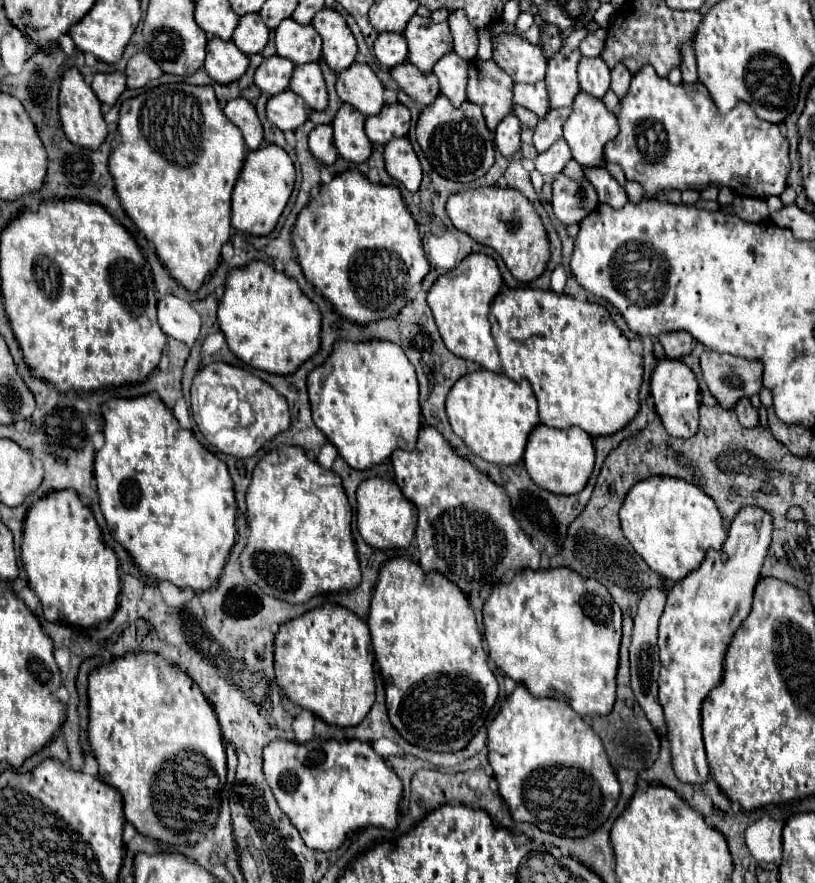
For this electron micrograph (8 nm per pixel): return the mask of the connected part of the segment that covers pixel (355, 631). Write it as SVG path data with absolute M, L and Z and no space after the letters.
M340 605L316 607L280 625L274 637L276 681L286 697L328 725L358 725L374 703L374 653L366 621Z

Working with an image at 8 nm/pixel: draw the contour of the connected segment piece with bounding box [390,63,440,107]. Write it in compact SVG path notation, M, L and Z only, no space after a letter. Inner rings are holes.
M402 63L398 67L390 69L392 79L398 83L398 87L416 103L426 107L432 103L432 99L440 93L438 79L434 73L422 73L412 63Z

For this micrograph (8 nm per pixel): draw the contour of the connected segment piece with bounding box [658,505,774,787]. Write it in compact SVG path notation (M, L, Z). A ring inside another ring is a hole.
M744 505L734 515L722 549L708 551L698 569L674 583L660 619L658 699L664 709L676 777L694 787L704 787L712 775L702 743L700 707L704 697L722 679L722 661L732 635L750 615L752 593L772 543L772 531L774 523L770 513Z

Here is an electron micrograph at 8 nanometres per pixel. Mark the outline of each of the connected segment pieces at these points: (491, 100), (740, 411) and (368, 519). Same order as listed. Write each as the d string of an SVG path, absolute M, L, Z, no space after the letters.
M472 59L468 63L466 95L472 103L480 105L490 131L512 111L512 85L514 81L492 59Z
M740 399L732 409L734 409L740 425L744 425L744 427L754 427L754 425L758 425L758 413L754 411L754 407L750 405L748 399Z
M382 477L364 479L356 491L356 499L358 499L356 509L358 531L368 545L378 549L390 549L390 547L408 547L412 543L418 511L416 505L404 497L402 489L394 481Z

